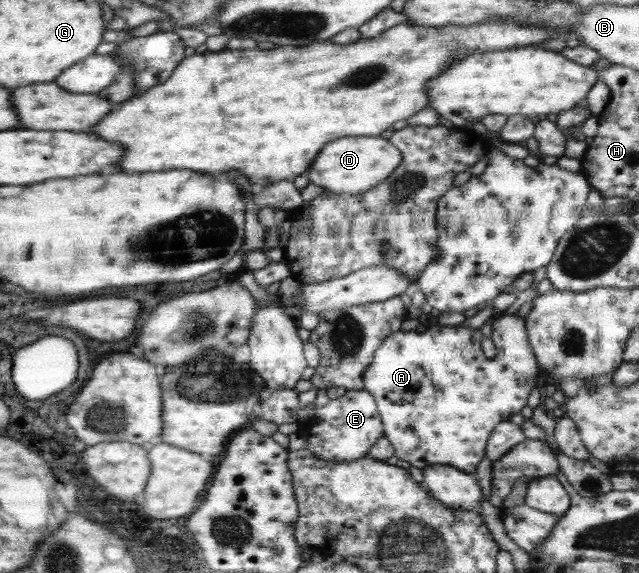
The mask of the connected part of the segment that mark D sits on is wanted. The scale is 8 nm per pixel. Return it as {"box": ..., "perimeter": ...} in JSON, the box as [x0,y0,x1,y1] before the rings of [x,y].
{"box":[308,135,403,193],"perimeter":[[[379,135],[347,136],[331,142],[323,149],[308,170],[309,183],[335,193],[366,192],[387,180],[403,161],[402,151]]]}

